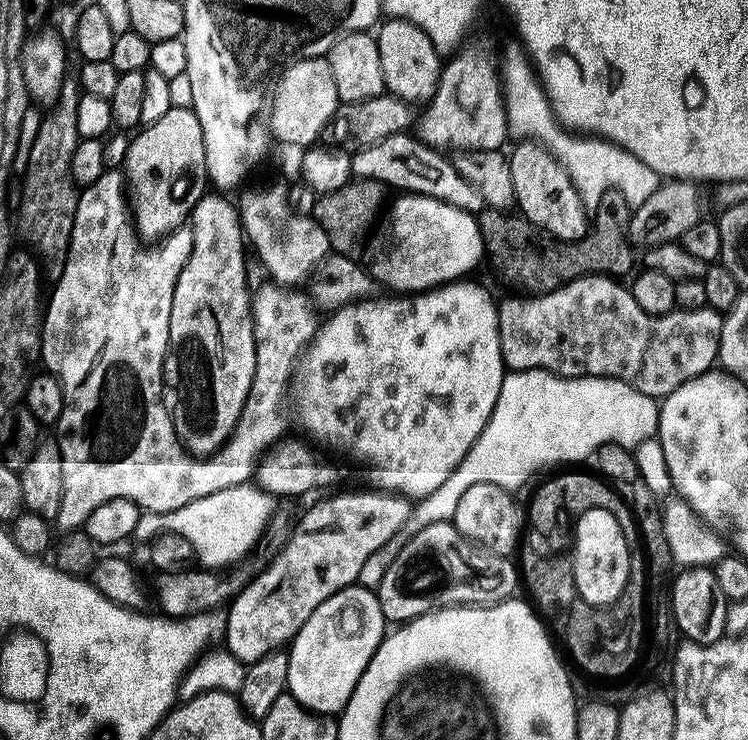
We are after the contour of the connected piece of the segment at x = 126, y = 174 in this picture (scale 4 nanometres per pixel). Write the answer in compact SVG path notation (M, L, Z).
M174 106L166 110L166 114L162 114L162 118L158 118L153 124L143 125L136 134L136 137L133 135L128 141L128 149L122 165L122 175L126 181L126 200L130 205L130 220L134 225L136 236L141 241L160 242L171 236L177 228L185 227L186 221L192 215L193 206L206 195L206 185L209 183L208 172L198 172L192 174L192 184L196 184L196 188L188 192L186 200L182 200L182 204L170 204L170 202L166 204L168 184L176 176L182 162L186 164L192 160L192 168L208 170L202 126L191 107Z

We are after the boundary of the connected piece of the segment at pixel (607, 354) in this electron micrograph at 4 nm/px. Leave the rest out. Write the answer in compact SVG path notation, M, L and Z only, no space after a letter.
M593 274L572 280L569 284L563 284L563 286L552 292L533 295L531 298L525 298L520 294L512 294L509 300L503 301L501 299L496 310L496 317L498 318L498 342L500 343L500 353L504 359L505 369L514 372L535 372L537 370L554 372L556 375L565 378L570 376L607 376L609 380L621 380L622 383L629 384L631 388L637 388L642 394L653 398L669 396L674 390L678 390L678 386L698 378L703 372L713 371L720 354L720 339L722 338L722 326L724 325L724 316L721 313L707 307L702 310L690 310L689 312L673 310L665 316L647 316L642 310L642 306L638 306L638 302L634 302L632 295L625 294L625 285L623 288L622 285L615 284L614 281L616 280L611 275Z

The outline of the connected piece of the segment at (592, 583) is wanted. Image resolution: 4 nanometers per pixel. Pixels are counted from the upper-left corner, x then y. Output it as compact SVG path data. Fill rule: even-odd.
M597 508L579 513L574 520L572 541L572 565L577 597L588 604L613 604L622 594L628 581L628 572L634 566L634 560L628 555L628 543L614 514Z

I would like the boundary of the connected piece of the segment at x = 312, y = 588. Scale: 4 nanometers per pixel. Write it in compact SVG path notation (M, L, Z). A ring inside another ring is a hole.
M380 490L368 491L372 492L348 492L345 496L332 496L329 500L320 500L301 518L300 532L294 533L293 536L285 542L284 549L273 558L272 565L270 565L261 576L254 577L253 580L237 594L236 601L233 602L232 609L228 612L228 621L226 621L225 624L223 621L222 624L222 636L224 632L224 640L228 643L228 648L226 648L227 655L232 656L234 659L247 666L253 664L256 660L262 659L263 656L269 656L272 652L281 651L285 646L291 645L292 639L298 634L298 630L302 630L306 618L310 618L310 614L314 614L314 610L318 606L322 606L322 602L326 602L326 598L330 598L338 590L353 587L353 585L359 581L362 562L364 562L374 550L384 547L393 536L401 531L403 524L408 520L410 511L409 501L398 494L385 494Z

